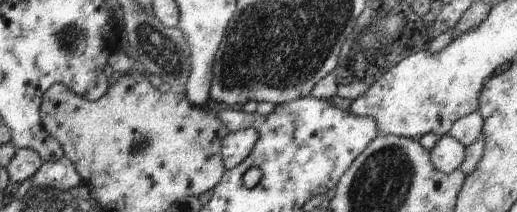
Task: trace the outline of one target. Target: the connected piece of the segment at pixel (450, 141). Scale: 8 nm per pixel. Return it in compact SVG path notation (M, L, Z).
M446 134L440 137L438 144L429 152L429 156L436 170L449 175L462 166L465 159L465 146Z

